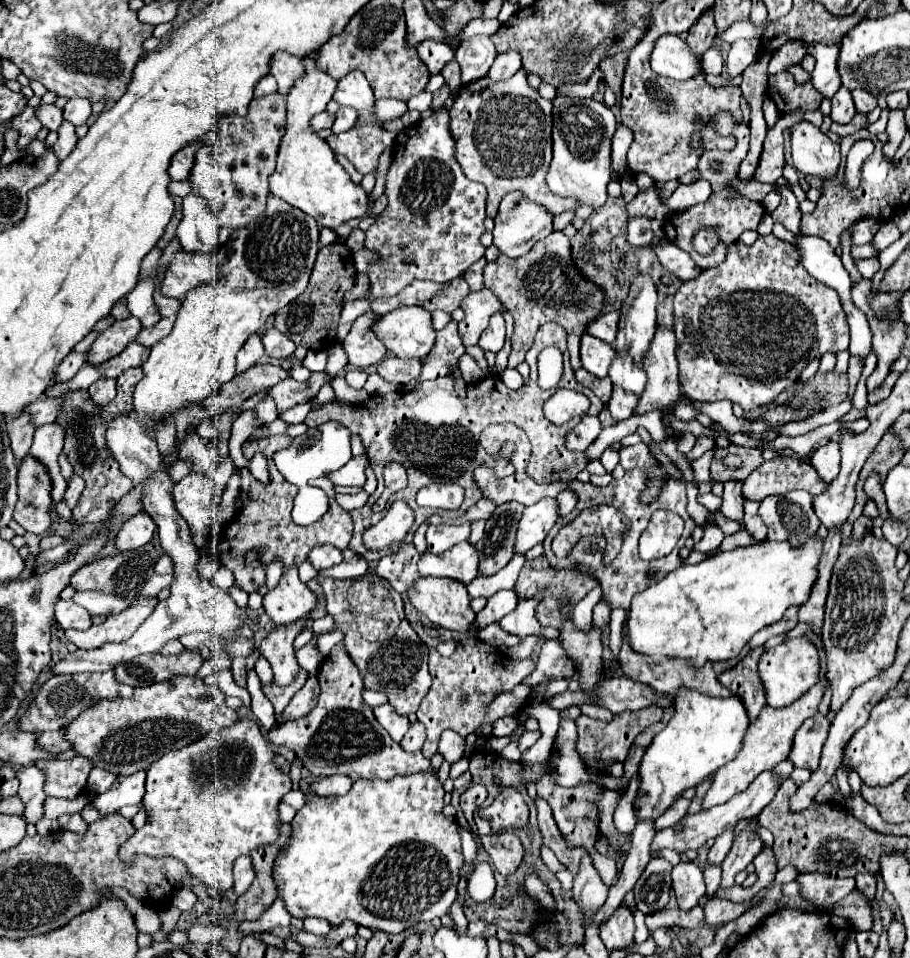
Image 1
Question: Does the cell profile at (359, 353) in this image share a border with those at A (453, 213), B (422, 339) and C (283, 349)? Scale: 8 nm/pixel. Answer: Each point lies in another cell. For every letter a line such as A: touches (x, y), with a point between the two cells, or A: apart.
A: touches (353, 322)
B: touches (378, 337)
C: apart

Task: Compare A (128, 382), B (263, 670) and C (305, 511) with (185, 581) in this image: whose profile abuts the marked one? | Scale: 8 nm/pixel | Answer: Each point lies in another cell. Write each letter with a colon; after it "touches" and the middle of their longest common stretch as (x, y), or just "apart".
A: touches (112, 453)
B: apart
C: apart

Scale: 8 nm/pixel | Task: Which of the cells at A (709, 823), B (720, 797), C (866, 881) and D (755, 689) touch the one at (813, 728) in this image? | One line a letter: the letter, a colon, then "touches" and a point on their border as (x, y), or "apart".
A: touches (792, 762)
B: touches (796, 731)
C: apart
D: apart

